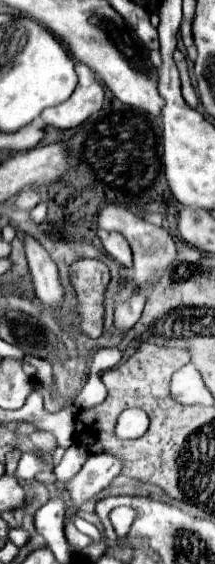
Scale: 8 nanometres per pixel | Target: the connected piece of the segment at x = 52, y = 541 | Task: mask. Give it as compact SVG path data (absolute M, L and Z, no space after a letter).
M61 498L49 500L43 508L37 510L35 514L35 528L41 536L45 536L49 548L57 548L57 544L61 544L61 536L63 534L63 516L65 516L65 506Z

